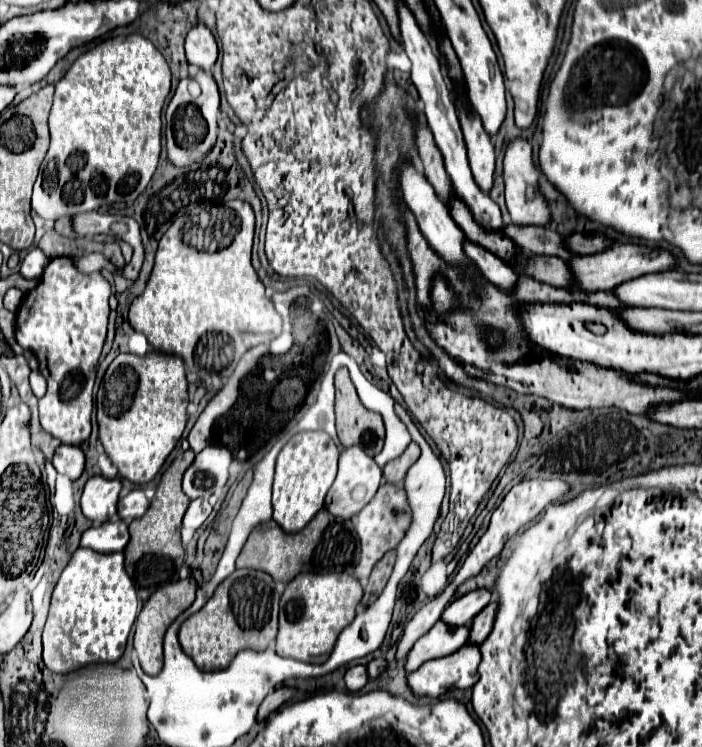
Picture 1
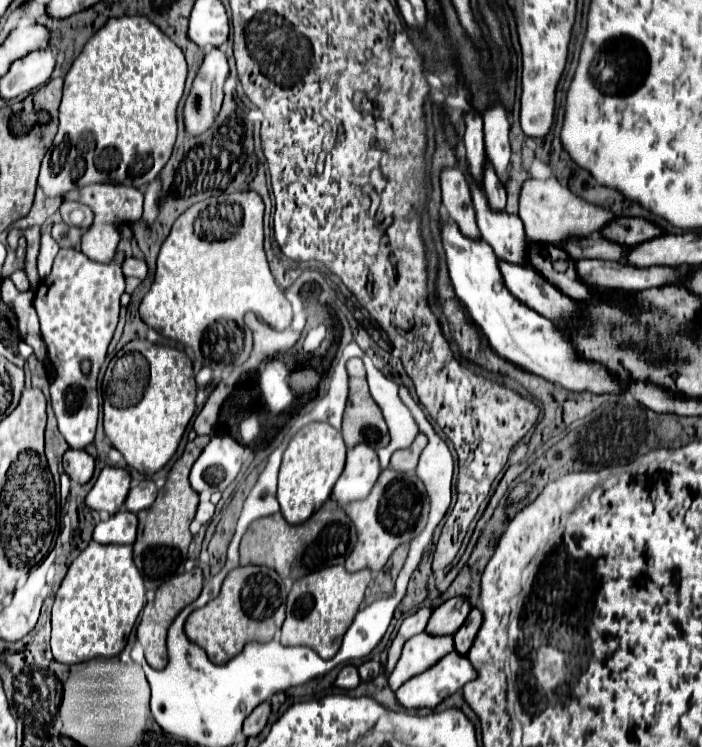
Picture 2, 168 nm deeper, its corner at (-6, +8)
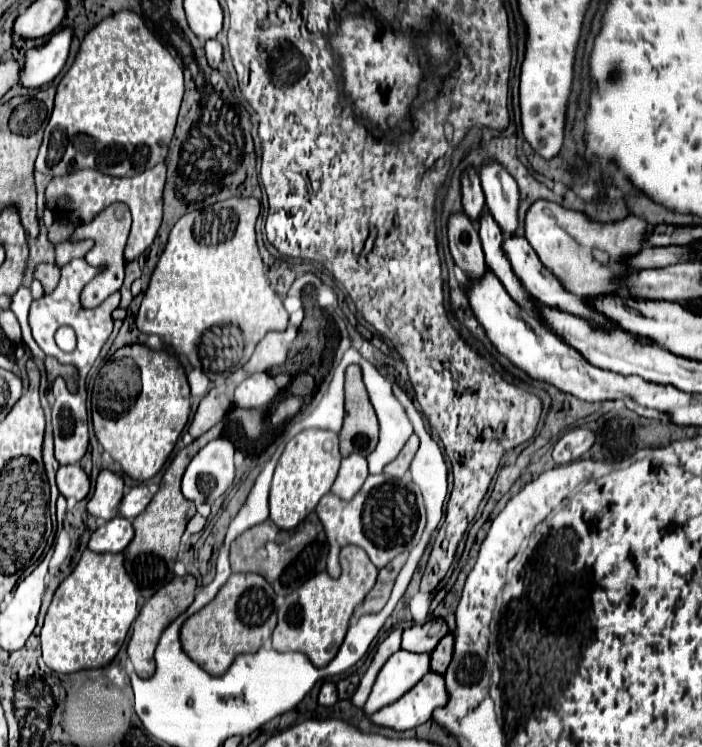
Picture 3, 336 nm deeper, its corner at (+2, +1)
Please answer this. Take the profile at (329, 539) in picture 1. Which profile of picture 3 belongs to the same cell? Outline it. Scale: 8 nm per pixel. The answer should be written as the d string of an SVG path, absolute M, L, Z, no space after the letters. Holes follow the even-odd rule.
M312 513L292 531L278 529L270 519L244 531L232 543L230 565L232 573L260 573L264 579L268 579L268 583L272 583L278 595L290 595L312 575L326 571L326 555L328 555L328 545L324 537L324 527L318 515Z

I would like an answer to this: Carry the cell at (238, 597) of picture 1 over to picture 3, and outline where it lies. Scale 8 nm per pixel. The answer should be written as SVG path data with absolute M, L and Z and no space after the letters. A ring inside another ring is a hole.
M234 573L212 603L194 613L180 631L182 649L206 673L220 677L240 653L256 653L276 627L274 589L256 573Z

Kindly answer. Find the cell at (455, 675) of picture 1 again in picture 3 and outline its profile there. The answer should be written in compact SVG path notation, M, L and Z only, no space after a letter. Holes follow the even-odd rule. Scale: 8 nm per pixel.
M430 671L420 683L416 683L416 687L412 687L412 691L408 691L408 695L370 715L370 723L392 731L408 731L426 723L432 717L432 711L446 701L448 693L444 677Z

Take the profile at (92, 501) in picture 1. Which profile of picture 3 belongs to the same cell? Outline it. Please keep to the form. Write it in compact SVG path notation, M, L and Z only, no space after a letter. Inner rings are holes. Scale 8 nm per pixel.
M104 469L96 479L96 489L88 501L88 513L102 519L114 519L118 515L118 505L124 495L124 481L120 475Z

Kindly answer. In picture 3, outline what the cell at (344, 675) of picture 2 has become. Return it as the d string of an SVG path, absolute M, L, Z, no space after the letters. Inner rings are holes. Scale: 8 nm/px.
M324 683L322 689L320 689L320 693L318 693L318 703L324 705L324 707L332 707L336 701L338 701L336 685L334 683Z

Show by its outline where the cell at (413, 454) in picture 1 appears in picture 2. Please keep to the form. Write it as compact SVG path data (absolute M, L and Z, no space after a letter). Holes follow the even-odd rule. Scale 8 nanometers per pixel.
M418 434L416 440L412 442L410 448L406 450L398 450L392 454L392 460L390 460L390 466L398 472L412 472L418 464L418 458L420 458L420 452L424 450L424 446L428 444L428 438L424 434Z

